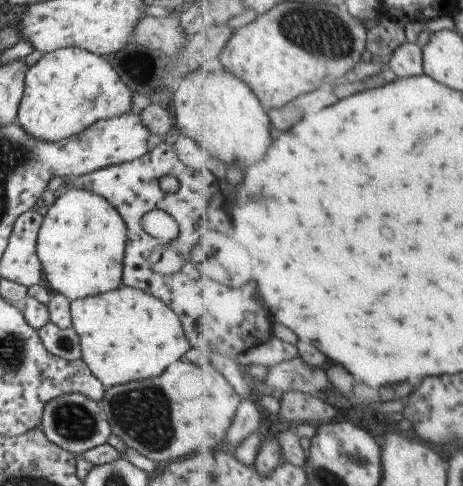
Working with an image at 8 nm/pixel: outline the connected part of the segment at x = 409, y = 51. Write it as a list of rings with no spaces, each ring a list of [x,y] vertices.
[[[407,41],[392,54],[390,64],[400,79],[420,76],[426,73],[424,48]]]

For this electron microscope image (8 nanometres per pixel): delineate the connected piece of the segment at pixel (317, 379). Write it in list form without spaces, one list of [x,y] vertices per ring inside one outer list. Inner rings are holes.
[[[301,356],[296,360],[288,360],[272,367],[271,373],[264,382],[272,390],[282,390],[284,393],[290,390],[298,390],[313,395],[327,392],[335,388],[329,370],[323,370],[321,366],[311,367]]]

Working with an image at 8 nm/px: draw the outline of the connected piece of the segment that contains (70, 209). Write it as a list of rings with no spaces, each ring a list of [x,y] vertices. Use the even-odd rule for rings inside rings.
[[[69,186],[65,194],[49,206],[38,231],[36,254],[44,272],[45,291],[60,292],[68,300],[104,294],[122,286],[122,266],[126,248],[126,224],[118,210],[100,194]]]

